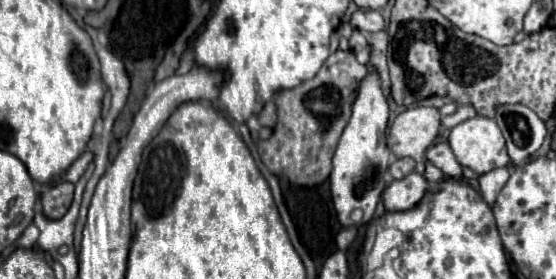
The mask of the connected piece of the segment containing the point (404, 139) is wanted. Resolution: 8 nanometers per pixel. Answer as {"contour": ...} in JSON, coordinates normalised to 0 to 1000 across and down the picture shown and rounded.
{"contour":[[[734,387],[701,444],[698,530],[712,566],[737,559],[752,588],[761,588],[766,538],[781,509],[788,466],[791,409],[784,387]]]}

